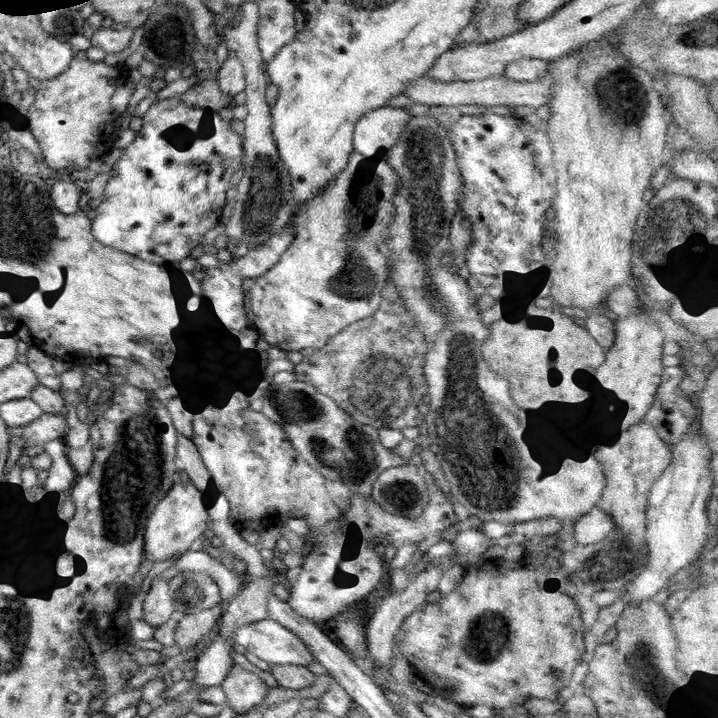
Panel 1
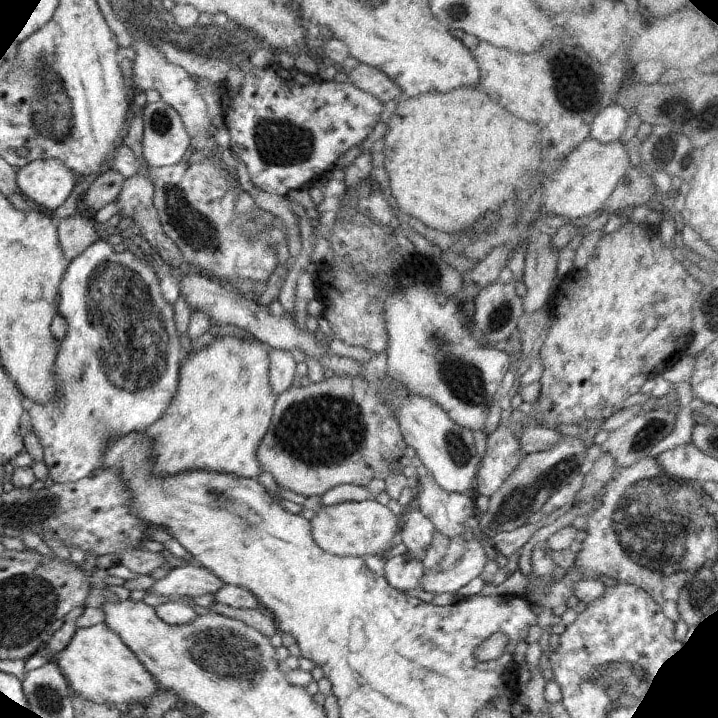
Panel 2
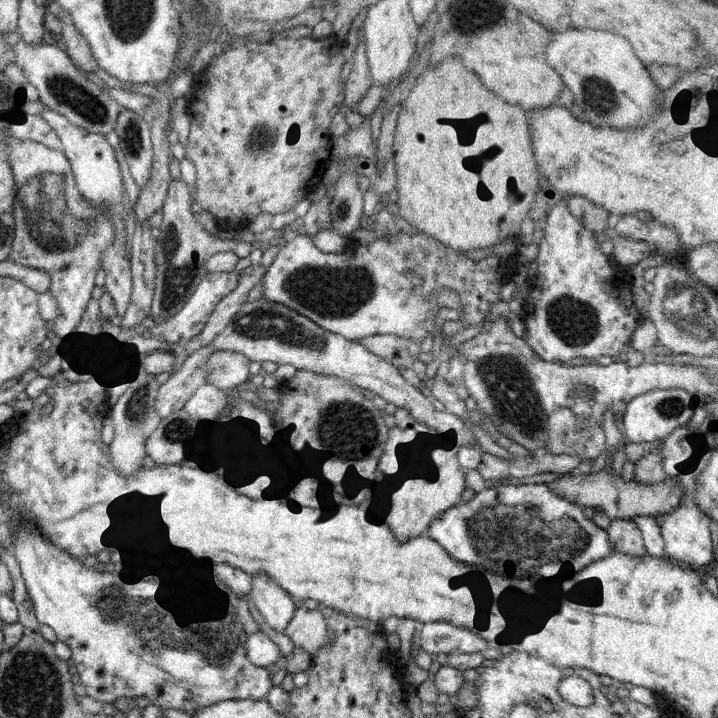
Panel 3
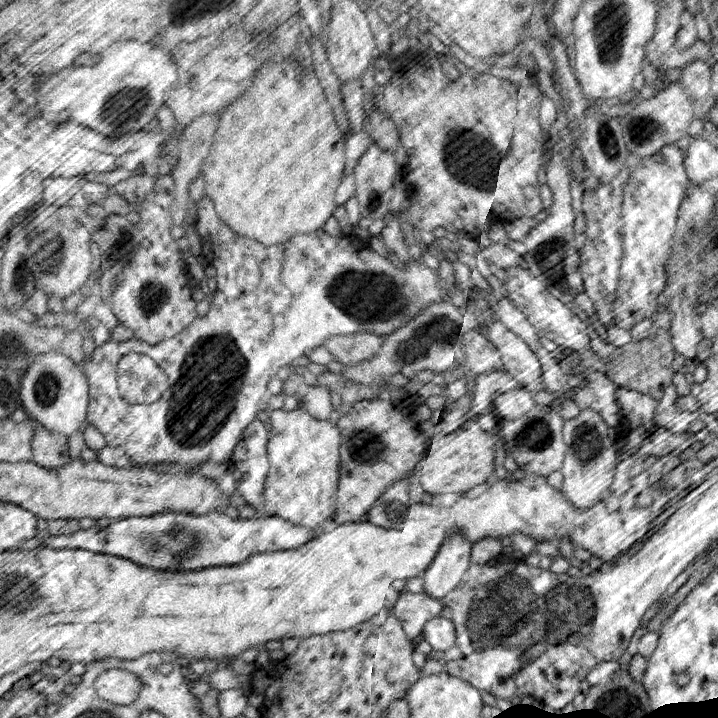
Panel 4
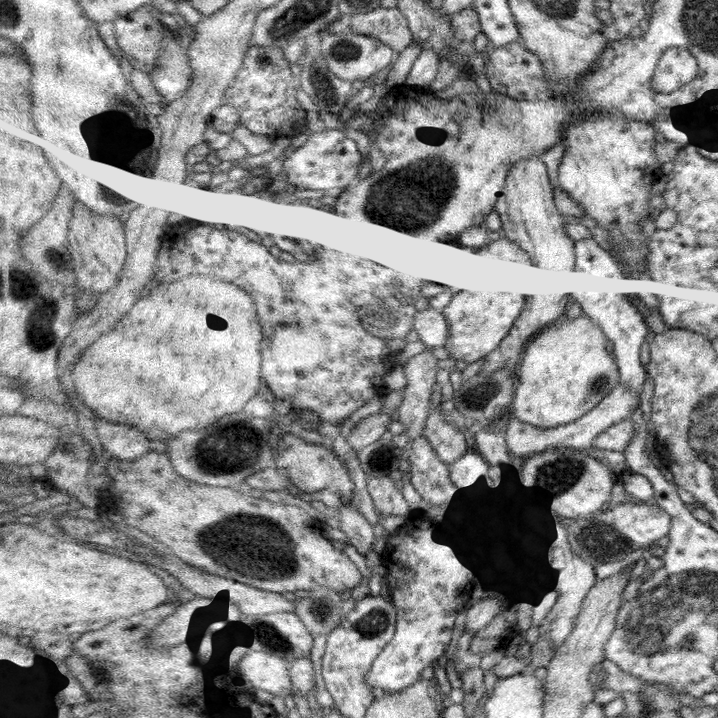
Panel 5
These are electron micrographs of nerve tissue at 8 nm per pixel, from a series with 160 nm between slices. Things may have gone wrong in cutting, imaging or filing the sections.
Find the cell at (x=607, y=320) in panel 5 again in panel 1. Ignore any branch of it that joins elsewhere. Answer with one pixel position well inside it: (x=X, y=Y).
(x=167, y=189)

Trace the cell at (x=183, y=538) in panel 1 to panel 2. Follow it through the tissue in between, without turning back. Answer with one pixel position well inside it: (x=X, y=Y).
(x=367, y=527)

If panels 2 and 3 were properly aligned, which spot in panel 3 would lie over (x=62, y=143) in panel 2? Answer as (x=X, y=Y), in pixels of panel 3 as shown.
(x=713, y=503)

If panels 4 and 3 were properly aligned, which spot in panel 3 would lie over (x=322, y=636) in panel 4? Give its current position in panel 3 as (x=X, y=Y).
(x=374, y=620)

